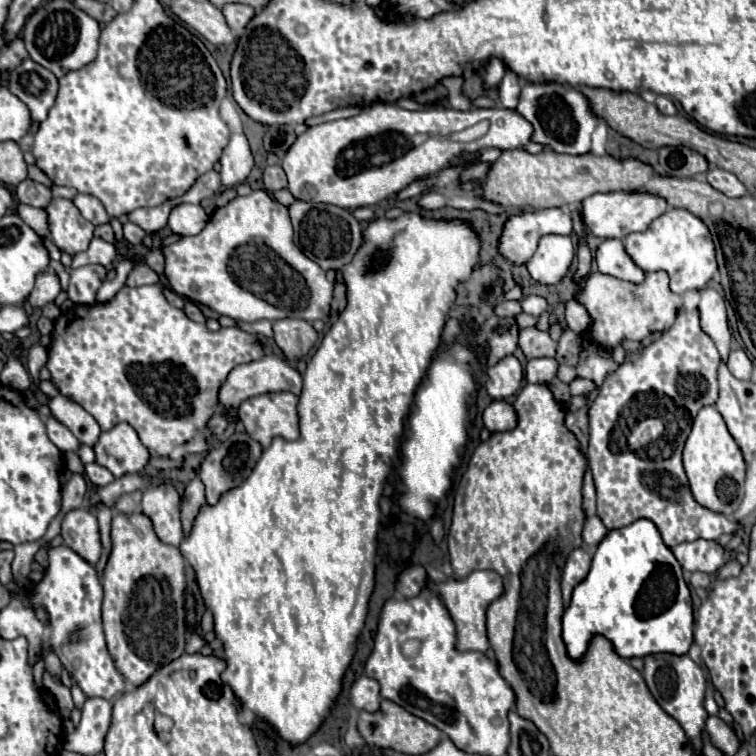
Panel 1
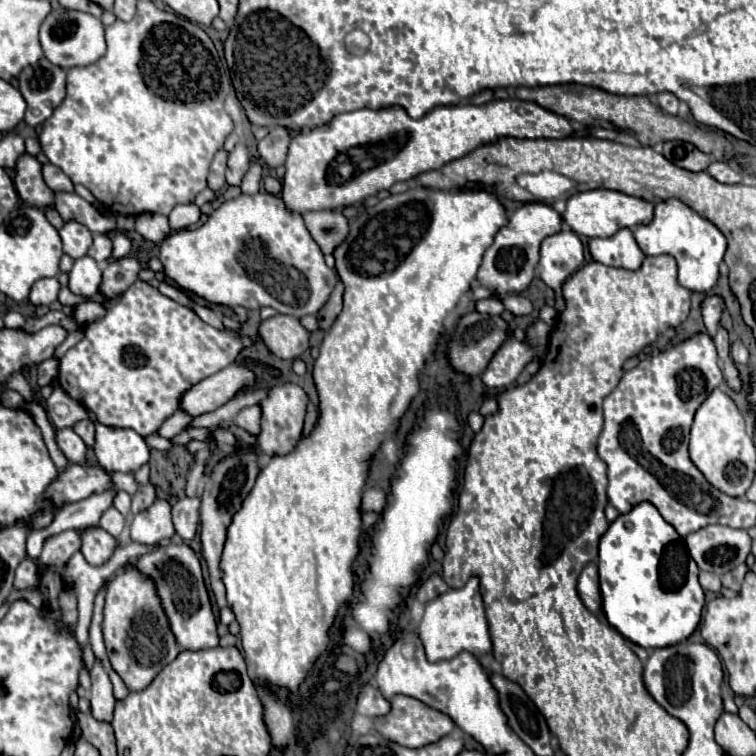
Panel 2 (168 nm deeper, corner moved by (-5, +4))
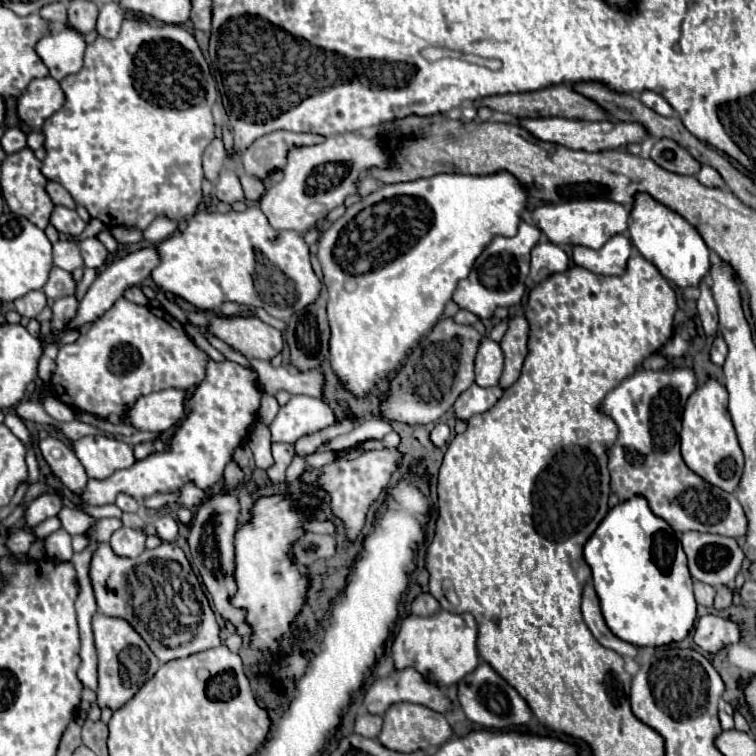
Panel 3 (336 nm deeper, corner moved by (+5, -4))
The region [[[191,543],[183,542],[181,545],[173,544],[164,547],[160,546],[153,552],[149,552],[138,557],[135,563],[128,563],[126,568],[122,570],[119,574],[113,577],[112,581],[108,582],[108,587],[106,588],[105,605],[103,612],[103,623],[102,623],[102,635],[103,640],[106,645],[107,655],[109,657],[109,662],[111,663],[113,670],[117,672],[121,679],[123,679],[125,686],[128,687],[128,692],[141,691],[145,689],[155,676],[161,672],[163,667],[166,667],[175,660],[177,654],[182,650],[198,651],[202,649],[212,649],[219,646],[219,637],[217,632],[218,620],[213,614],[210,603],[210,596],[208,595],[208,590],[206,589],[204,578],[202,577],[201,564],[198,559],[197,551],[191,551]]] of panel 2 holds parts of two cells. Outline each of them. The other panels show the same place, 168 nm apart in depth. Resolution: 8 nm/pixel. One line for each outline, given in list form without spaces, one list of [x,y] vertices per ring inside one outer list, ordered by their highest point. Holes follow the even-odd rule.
[[[171,542],[138,557],[135,564],[145,575],[155,580],[164,613],[167,614],[172,633],[182,650],[198,651],[219,646],[218,620],[211,609],[197,551],[191,551],[191,546],[191,543],[177,545]]]
[[[128,563],[108,582],[103,612],[102,635],[113,670],[123,679],[128,692],[145,689],[155,676],[182,651],[172,633],[155,580]]]

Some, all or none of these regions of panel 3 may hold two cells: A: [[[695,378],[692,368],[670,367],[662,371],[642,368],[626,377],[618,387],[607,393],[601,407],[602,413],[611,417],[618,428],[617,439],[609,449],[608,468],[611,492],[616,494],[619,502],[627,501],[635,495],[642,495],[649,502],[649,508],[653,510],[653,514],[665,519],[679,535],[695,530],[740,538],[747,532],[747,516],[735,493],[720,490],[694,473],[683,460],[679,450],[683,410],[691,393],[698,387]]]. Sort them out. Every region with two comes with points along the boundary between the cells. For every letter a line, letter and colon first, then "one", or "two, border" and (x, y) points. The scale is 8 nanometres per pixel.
A: one

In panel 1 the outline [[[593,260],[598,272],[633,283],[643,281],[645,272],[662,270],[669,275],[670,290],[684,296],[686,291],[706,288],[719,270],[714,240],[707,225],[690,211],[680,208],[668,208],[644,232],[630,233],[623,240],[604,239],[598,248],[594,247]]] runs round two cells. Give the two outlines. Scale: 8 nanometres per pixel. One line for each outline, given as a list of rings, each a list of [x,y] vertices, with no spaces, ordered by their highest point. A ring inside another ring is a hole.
[[[668,208],[654,219],[644,232],[634,232],[623,239],[624,248],[632,261],[645,272],[662,270],[669,275],[670,290],[686,296],[686,291],[698,292],[710,285],[712,275],[718,273],[714,240],[702,219],[680,208]]]
[[[604,239],[598,248],[594,247],[593,260],[598,272],[623,281],[639,283],[645,276],[645,271],[642,271],[628,255],[621,239]]]

